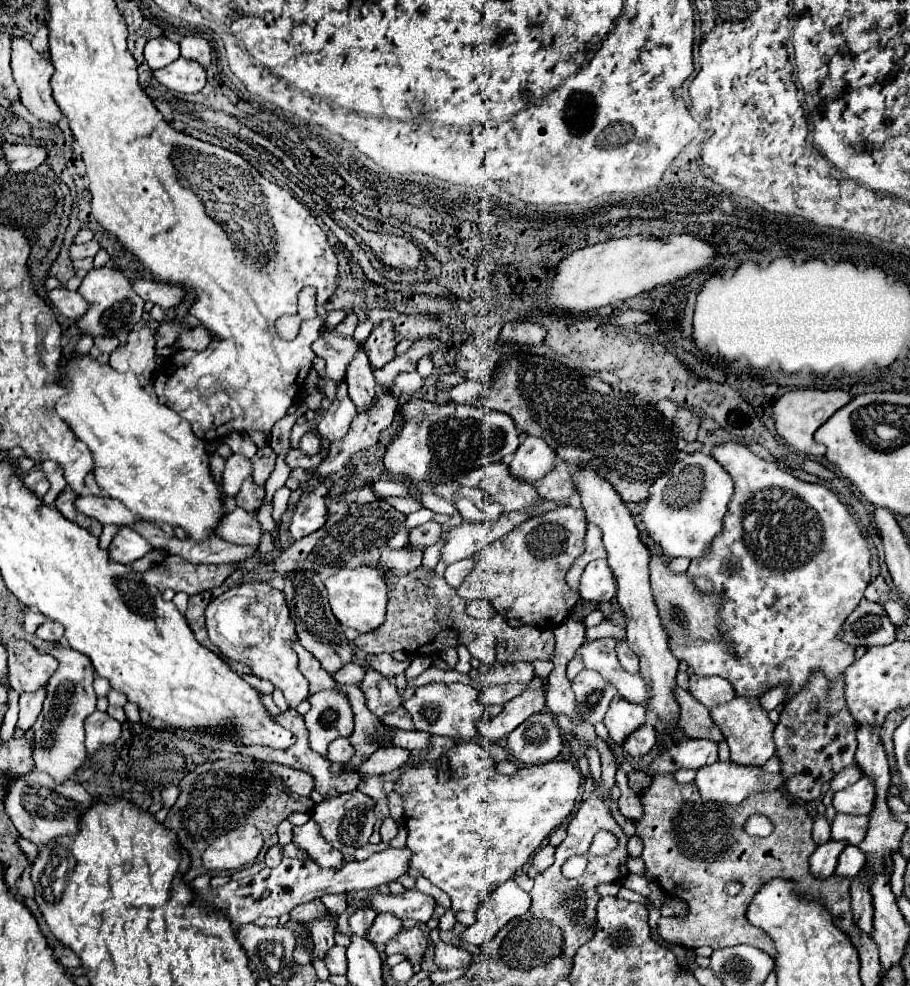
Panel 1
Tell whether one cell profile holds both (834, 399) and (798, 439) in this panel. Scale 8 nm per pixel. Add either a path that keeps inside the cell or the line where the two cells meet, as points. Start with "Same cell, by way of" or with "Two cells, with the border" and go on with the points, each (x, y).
Same cell, by way of (803, 413)

